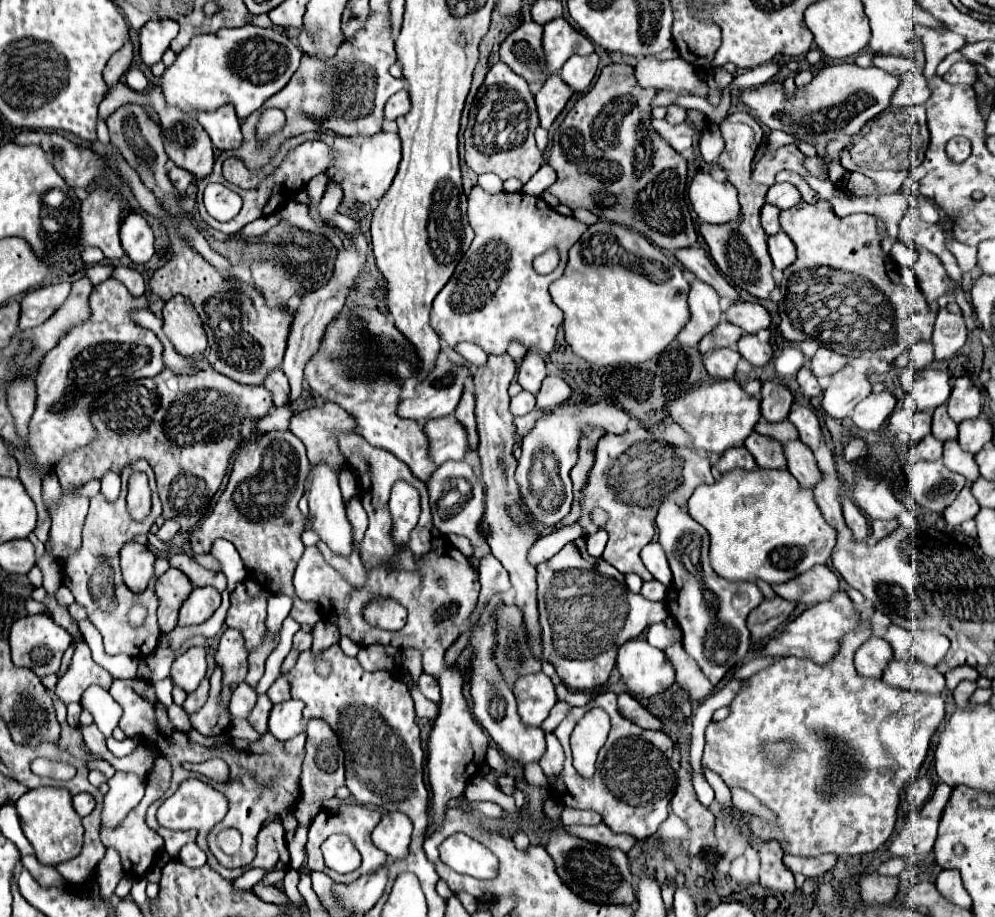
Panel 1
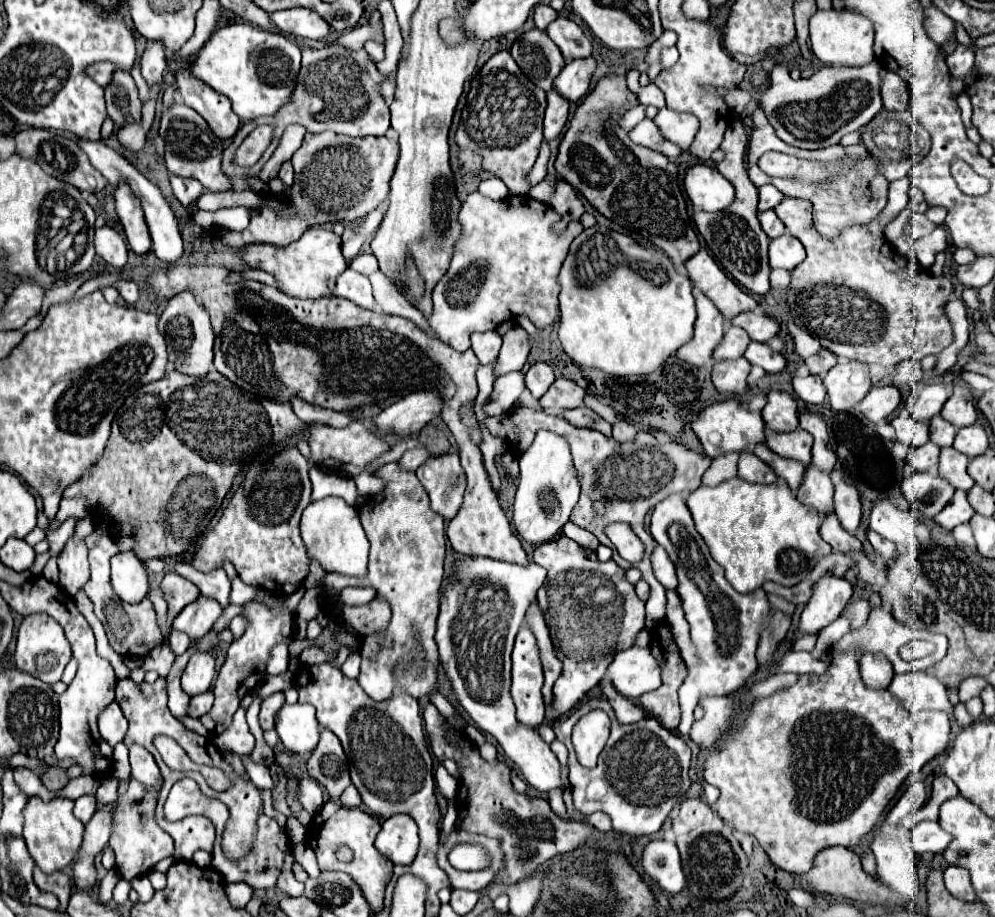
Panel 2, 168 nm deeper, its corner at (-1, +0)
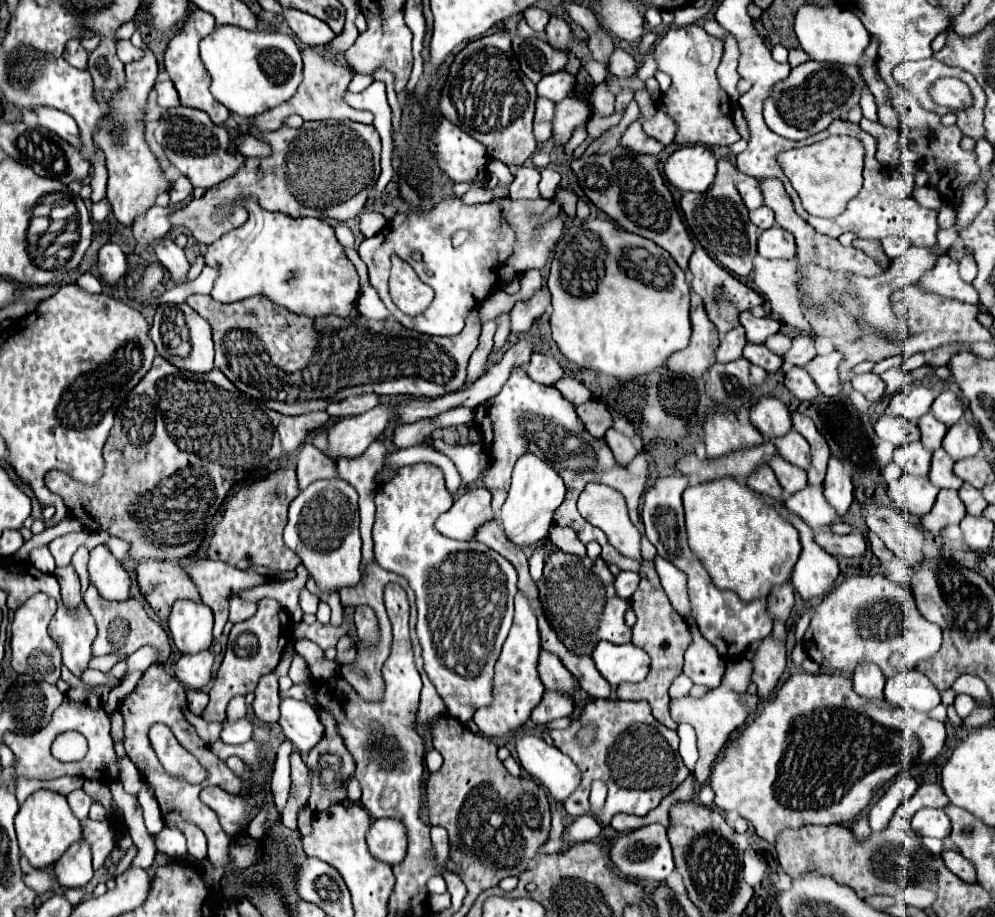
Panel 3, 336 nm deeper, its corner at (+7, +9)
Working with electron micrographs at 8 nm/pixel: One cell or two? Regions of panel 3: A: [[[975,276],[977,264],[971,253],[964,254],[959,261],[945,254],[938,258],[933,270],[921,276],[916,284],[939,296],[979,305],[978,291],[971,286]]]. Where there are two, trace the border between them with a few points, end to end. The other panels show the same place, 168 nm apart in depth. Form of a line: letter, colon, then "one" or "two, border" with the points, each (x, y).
A: two, border (959, 261), (958, 274), (970, 284)

